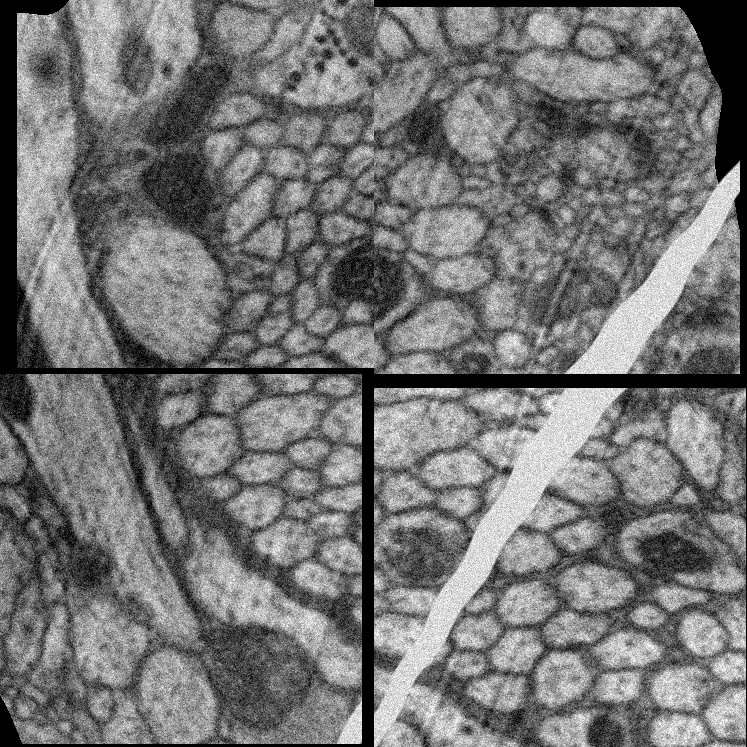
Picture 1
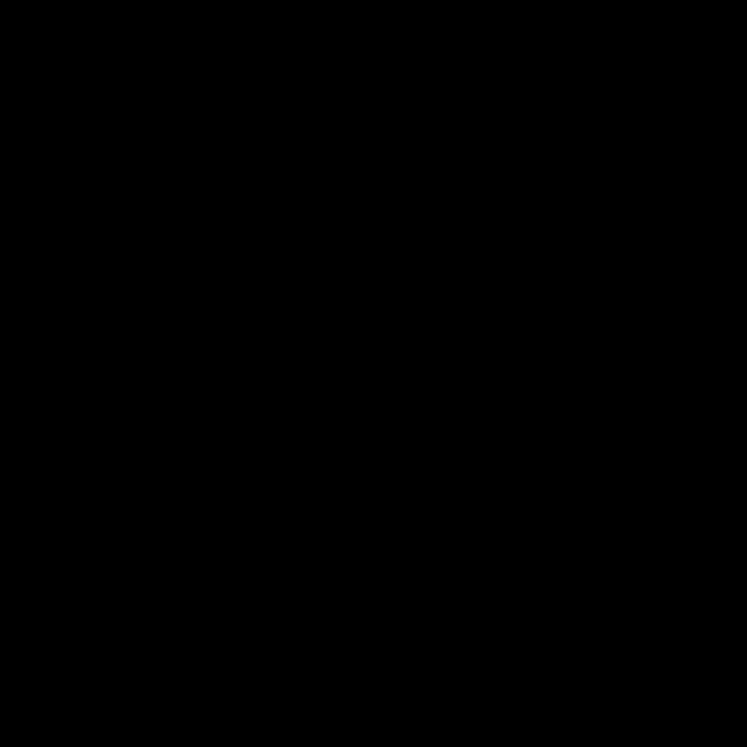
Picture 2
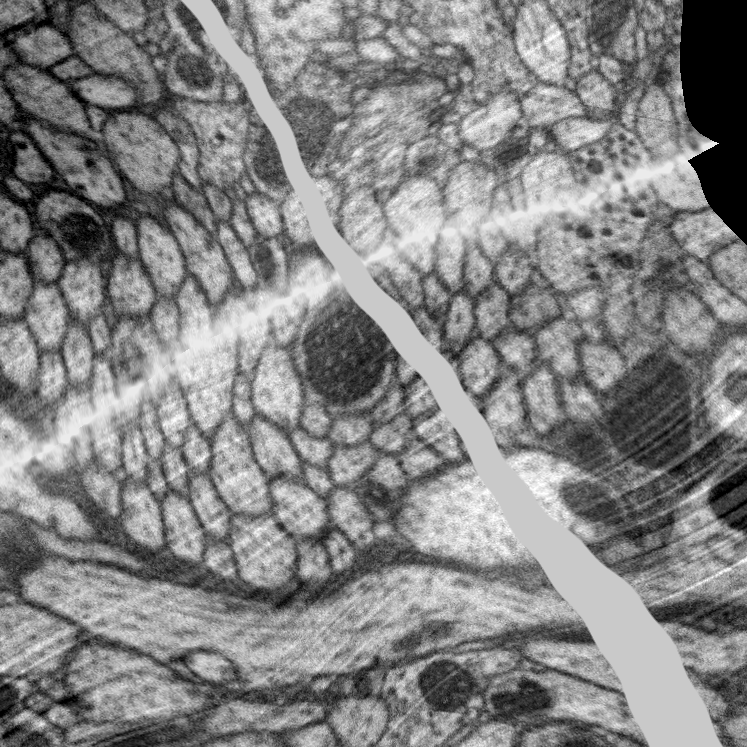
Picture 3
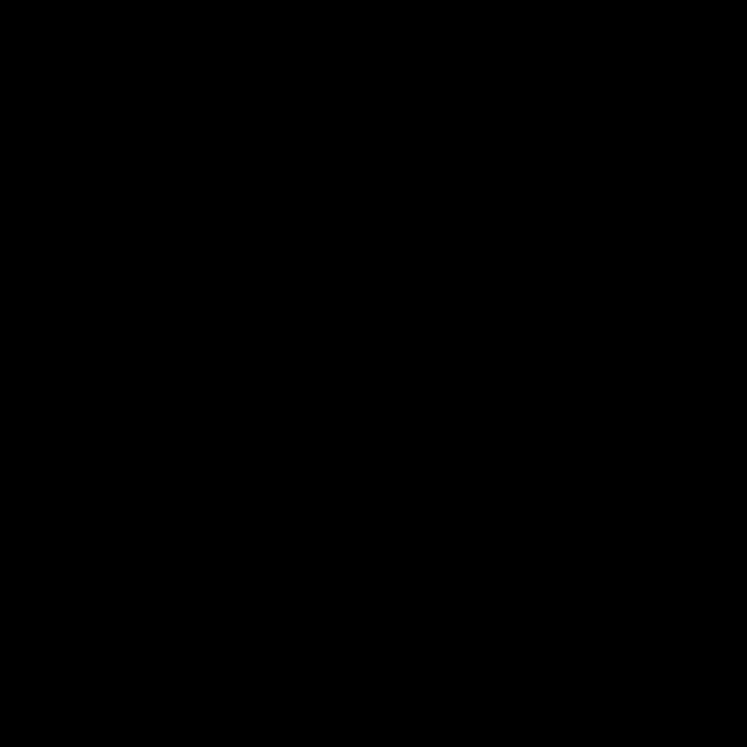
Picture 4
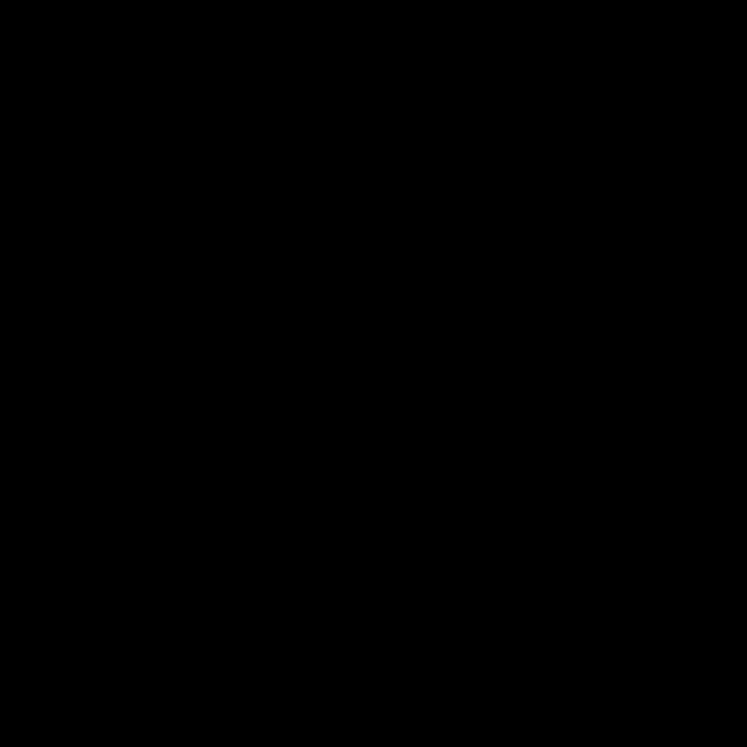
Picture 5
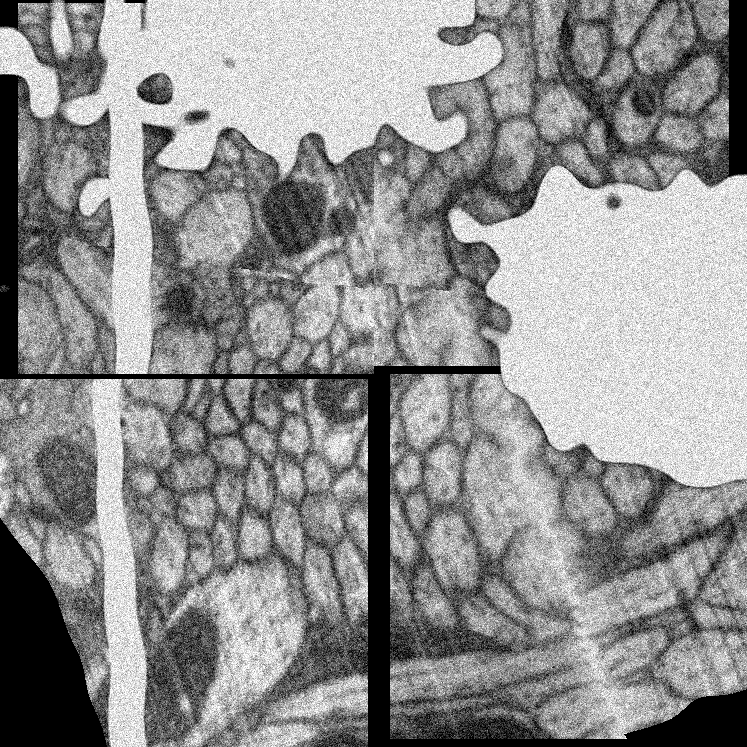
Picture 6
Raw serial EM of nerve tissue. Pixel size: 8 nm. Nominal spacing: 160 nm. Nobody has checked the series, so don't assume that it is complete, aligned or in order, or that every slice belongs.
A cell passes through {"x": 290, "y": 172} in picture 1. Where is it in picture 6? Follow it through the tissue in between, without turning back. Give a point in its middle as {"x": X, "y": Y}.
{"x": 228, "y": 487}

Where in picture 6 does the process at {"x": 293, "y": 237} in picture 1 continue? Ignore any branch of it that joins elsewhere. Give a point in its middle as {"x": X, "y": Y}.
{"x": 290, "y": 485}

